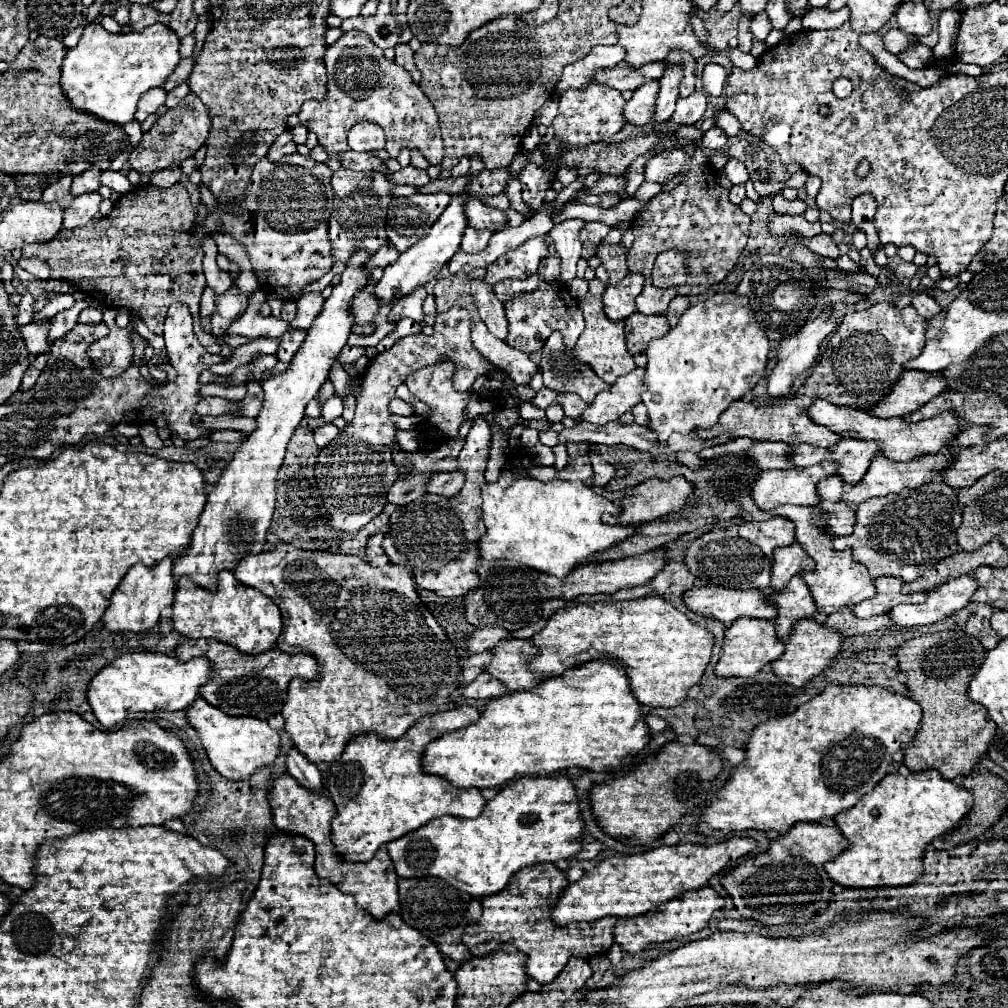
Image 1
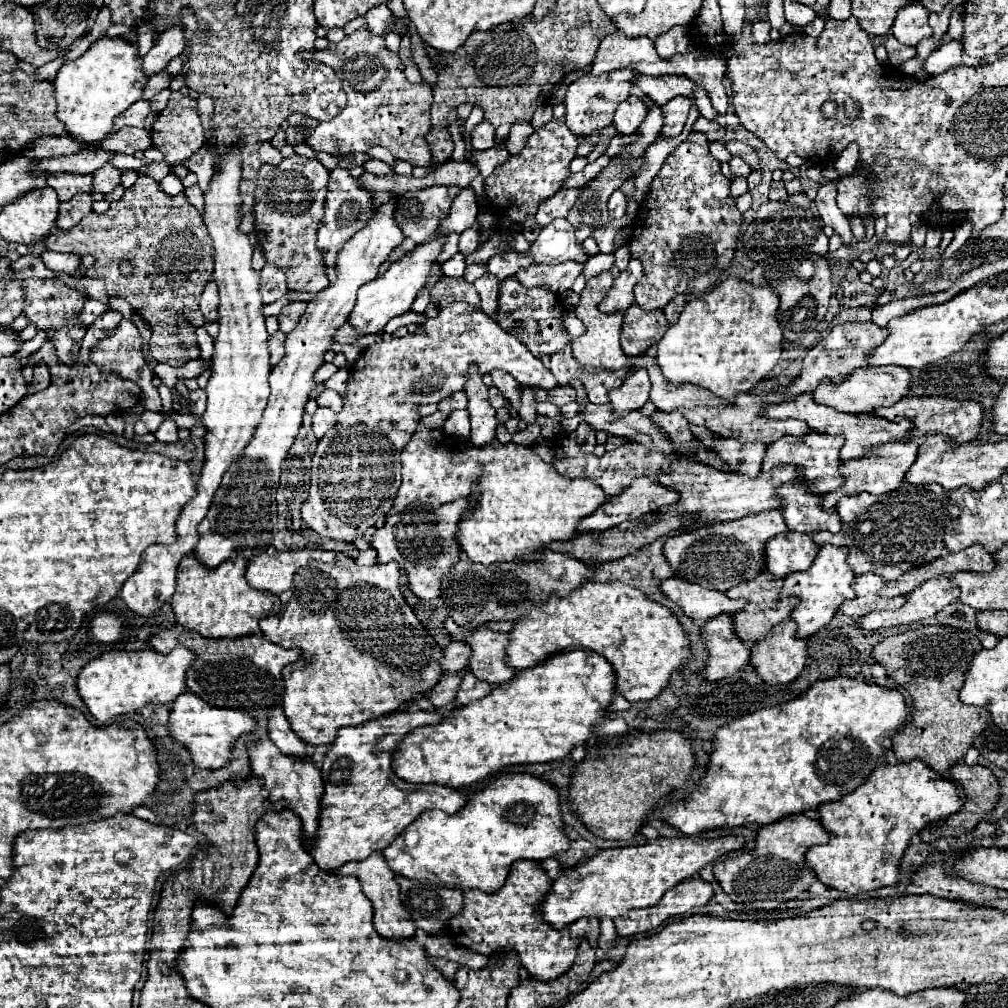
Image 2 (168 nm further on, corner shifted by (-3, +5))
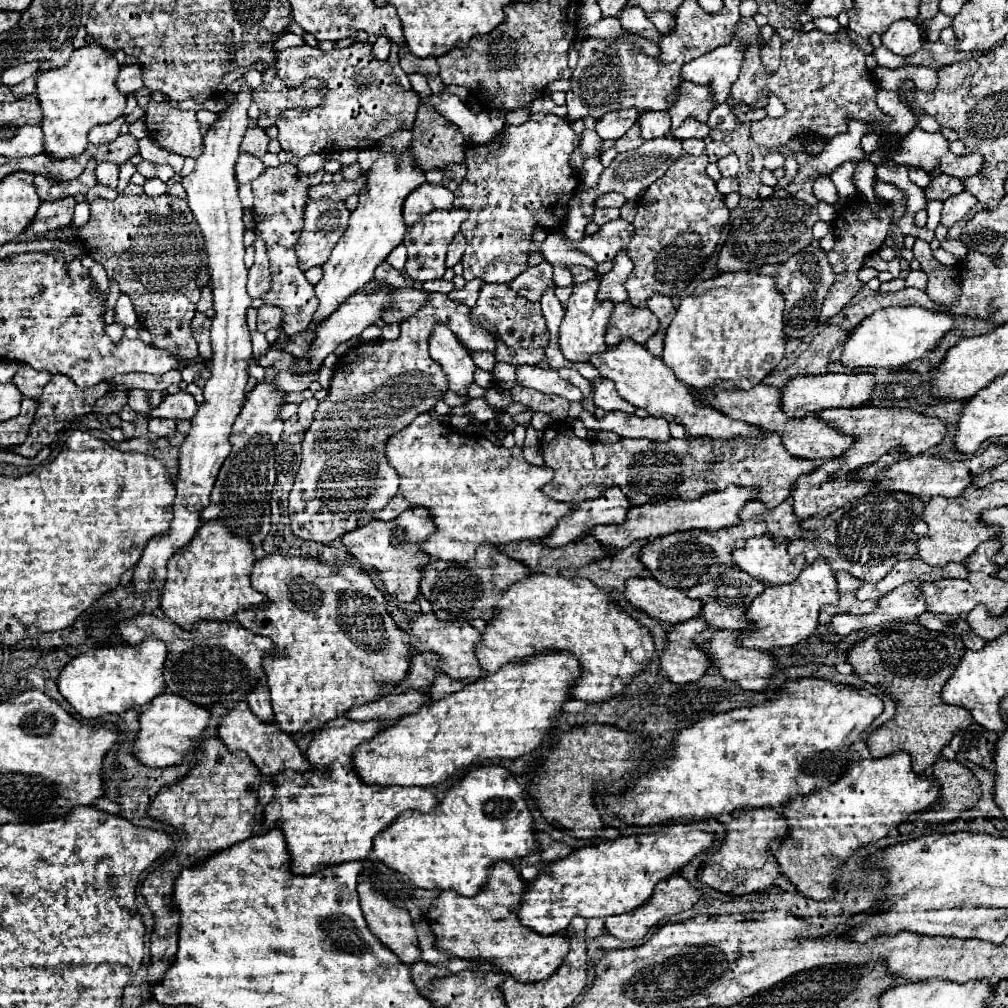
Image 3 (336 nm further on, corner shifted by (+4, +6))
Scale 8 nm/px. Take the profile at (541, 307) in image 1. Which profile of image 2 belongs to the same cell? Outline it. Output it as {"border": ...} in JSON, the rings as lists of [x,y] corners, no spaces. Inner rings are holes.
{"border":[[[515,276],[501,282],[499,320],[497,322],[503,330],[515,334],[523,344],[527,344],[527,348],[531,348],[531,352],[535,352],[535,356],[553,354],[569,344],[567,330],[563,328],[565,314],[567,314],[567,308],[563,304],[561,296],[555,296],[551,290],[547,290],[543,286],[525,288],[523,284],[519,284],[519,280]]]}

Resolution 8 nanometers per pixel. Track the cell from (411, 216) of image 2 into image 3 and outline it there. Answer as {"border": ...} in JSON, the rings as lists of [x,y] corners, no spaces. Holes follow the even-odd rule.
{"border":[[[424,183],[422,187],[414,189],[404,203],[406,227],[412,227],[416,219],[422,219],[434,209],[452,209],[454,207],[452,201],[454,201],[454,193],[448,191],[446,187]]]}

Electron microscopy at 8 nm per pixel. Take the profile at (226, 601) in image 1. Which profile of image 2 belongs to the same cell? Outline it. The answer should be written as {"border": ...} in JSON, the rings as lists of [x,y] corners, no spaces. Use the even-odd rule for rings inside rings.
{"border":[[[187,554],[177,568],[177,592],[173,596],[173,612],[177,624],[185,630],[195,630],[205,638],[241,638],[261,634],[259,622],[281,610],[281,602],[275,594],[255,590],[245,580],[247,560],[235,556],[215,570],[207,570],[191,554]]]}

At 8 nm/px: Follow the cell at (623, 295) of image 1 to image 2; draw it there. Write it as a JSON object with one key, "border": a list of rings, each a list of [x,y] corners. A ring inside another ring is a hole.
{"border":[[[631,260],[627,270],[623,270],[619,274],[619,278],[615,278],[613,286],[609,288],[607,296],[603,298],[603,302],[599,304],[599,310],[605,314],[611,312],[625,312],[635,300],[633,300],[633,286],[641,280],[643,276],[643,266],[639,260]]]}

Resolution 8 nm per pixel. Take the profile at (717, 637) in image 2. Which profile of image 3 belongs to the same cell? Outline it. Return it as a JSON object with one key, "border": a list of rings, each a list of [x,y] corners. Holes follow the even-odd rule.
{"border":[[[694,617],[684,623],[678,623],[670,629],[670,633],[666,635],[666,649],[660,655],[660,677],[668,677],[672,683],[690,683],[690,681],[700,679],[700,675],[704,675],[710,669],[708,657],[694,643],[694,635],[698,635],[706,627],[708,625],[704,623],[704,619]]]}

